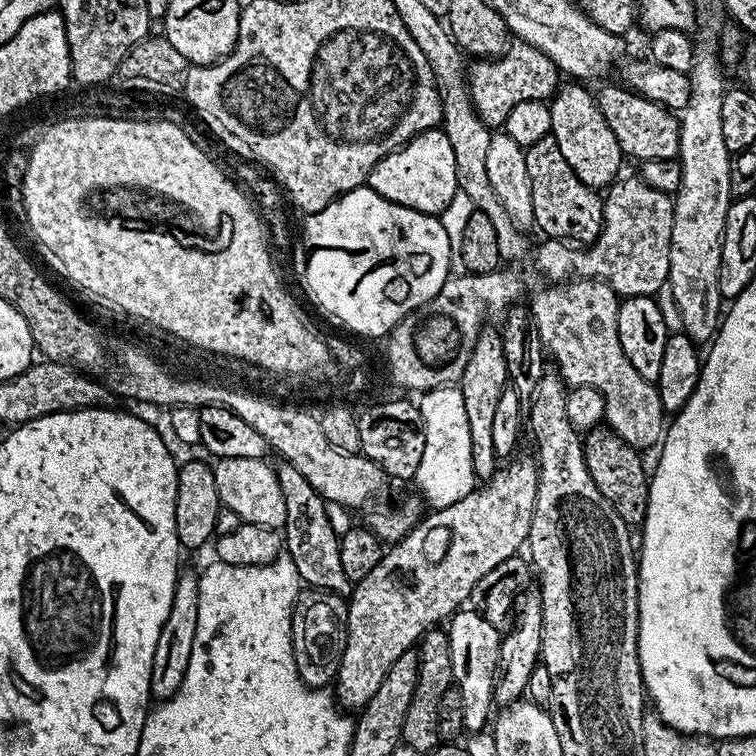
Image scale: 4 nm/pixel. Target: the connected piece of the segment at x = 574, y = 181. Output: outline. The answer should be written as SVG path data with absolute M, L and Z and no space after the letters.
M552 135L538 138L525 151L526 174L530 174L530 194L532 195L532 218L535 227L540 227L545 237L587 246L596 240L603 226L603 204L601 193L586 186L570 170L558 142Z

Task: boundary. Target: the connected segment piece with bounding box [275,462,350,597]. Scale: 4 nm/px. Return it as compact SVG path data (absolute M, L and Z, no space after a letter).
M280 462L275 465L275 469L278 486L282 486L282 498L286 498L286 522L282 529L286 556L294 562L297 577L307 587L321 588L347 597L350 592L350 581L346 574L342 574L340 536L338 528L336 532L331 518L328 517L329 505L317 494L314 486L310 486L310 482L306 482L306 478L302 478L302 474L294 470L292 464Z

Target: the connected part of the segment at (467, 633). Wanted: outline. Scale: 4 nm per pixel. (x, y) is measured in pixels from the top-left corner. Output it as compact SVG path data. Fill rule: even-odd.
M460 610L451 617L446 631L452 655L452 683L462 694L462 722L469 733L485 731L484 724L493 715L492 691L496 689L496 677L500 667L501 629L490 626L486 618L476 610Z

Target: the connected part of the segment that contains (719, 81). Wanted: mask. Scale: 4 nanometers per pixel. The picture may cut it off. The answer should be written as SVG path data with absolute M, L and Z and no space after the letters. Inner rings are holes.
M715 26L702 28L699 29L700 40L698 36L694 44L696 53L692 68L687 72L692 80L690 102L679 117L681 184L674 193L670 268L666 281L681 316L681 329L697 346L715 340L720 330L722 309L726 304L725 297L720 295L722 238L726 214L734 199L730 178L732 156L726 138L722 138L722 98L726 91L724 76L720 73L722 60L717 53L717 57L712 53L716 48Z

